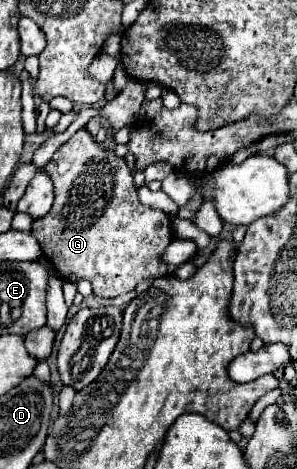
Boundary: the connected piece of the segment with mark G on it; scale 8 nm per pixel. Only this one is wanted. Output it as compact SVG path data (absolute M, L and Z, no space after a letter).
M87 126L59 146L41 170L53 180L55 202L45 218L33 222L31 234L39 240L59 278L87 280L97 296L115 298L133 292L139 282L167 272L159 254L173 238L171 218L163 210L139 202L137 186L127 184L125 158L99 146Z

